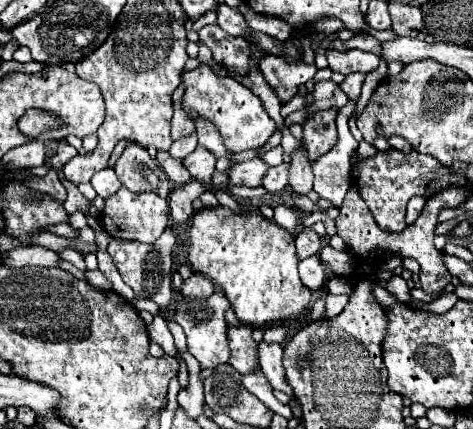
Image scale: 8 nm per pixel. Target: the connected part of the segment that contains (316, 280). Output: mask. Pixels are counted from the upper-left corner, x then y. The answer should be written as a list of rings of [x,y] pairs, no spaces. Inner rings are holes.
[[[307,257],[305,261],[299,263],[299,277],[303,281],[305,287],[309,287],[311,291],[319,291],[325,283],[325,271],[323,271],[323,263],[319,261],[319,257]]]

